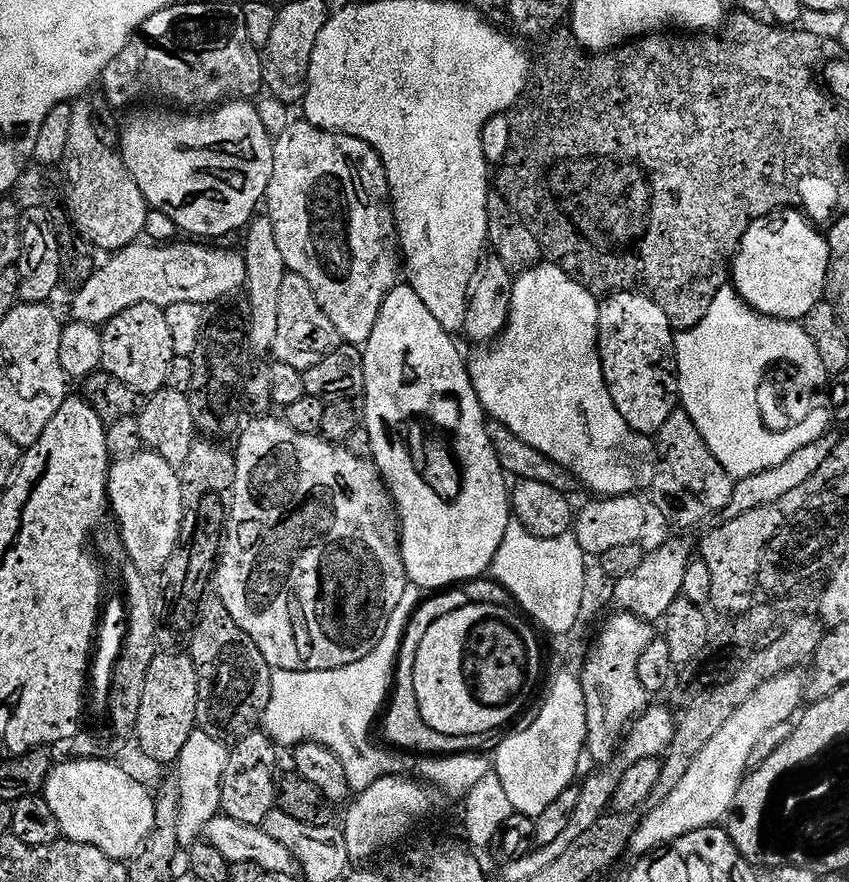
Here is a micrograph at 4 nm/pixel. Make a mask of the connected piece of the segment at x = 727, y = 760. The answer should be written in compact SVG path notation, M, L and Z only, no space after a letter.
M796 670L783 672L770 678L770 682L762 682L762 686L758 686L758 690L754 690L754 694L746 698L734 714L730 714L726 726L722 726L722 730L702 746L698 758L690 762L690 770L682 774L682 782L678 782L668 796L656 802L660 804L653 803L643 813L644 820L642 816L628 843L628 852L634 854L633 857L649 855L694 830L719 825L727 817L736 801L738 786L749 771L751 751L759 745L763 735L785 727L801 711L806 698L806 680L800 674Z

